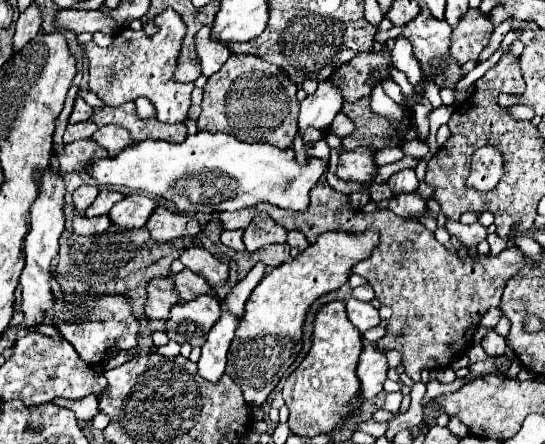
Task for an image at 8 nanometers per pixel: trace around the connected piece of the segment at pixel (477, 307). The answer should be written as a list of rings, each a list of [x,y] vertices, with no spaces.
[[[318,183],[312,189],[310,207],[306,213],[288,211],[274,207],[270,203],[258,203],[254,207],[246,207],[232,213],[220,213],[220,221],[224,229],[246,229],[256,213],[268,213],[278,225],[286,231],[300,231],[306,235],[310,243],[316,241],[318,235],[326,231],[366,231],[378,229],[380,245],[374,253],[354,265],[352,273],[366,277],[368,285],[372,285],[376,299],[382,305],[392,309],[392,317],[388,321],[388,333],[378,341],[384,349],[396,349],[404,355],[404,373],[418,383],[422,369],[442,369],[448,367],[454,359],[462,357],[470,345],[472,335],[480,325],[482,315],[490,307],[500,307],[502,291],[506,281],[518,273],[524,265],[524,253],[518,247],[504,249],[500,255],[476,255],[460,259],[456,251],[448,251],[434,239],[434,233],[424,225],[400,217],[390,209],[378,209],[374,213],[362,213],[360,209],[350,207],[350,197],[334,191],[328,183]]]

